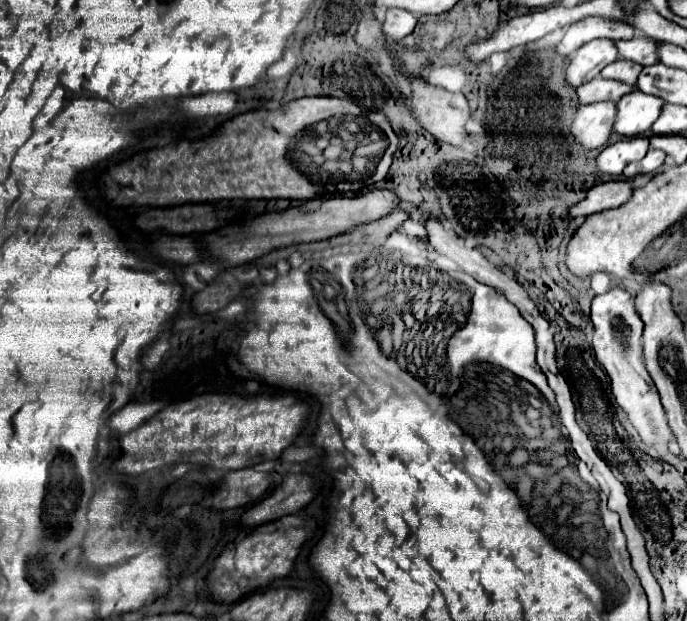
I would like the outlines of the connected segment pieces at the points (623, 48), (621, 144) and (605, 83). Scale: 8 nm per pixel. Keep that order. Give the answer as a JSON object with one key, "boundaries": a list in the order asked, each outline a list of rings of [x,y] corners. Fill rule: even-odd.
{"boundaries":[[[[637,35],[635,39],[629,41],[615,41],[615,47],[619,51],[619,59],[627,59],[639,65],[653,65],[657,63],[655,55],[655,43],[651,39],[643,39]]],[[[633,137],[633,139],[617,141],[599,153],[597,167],[599,167],[599,171],[603,171],[607,175],[621,175],[621,171],[627,163],[643,159],[647,151],[649,151],[647,137]]],[[[595,77],[589,83],[583,83],[581,87],[577,87],[577,97],[579,97],[579,103],[597,103],[597,101],[617,103],[621,95],[633,89],[635,87],[627,87],[625,83],[615,83],[603,77]]]]}

